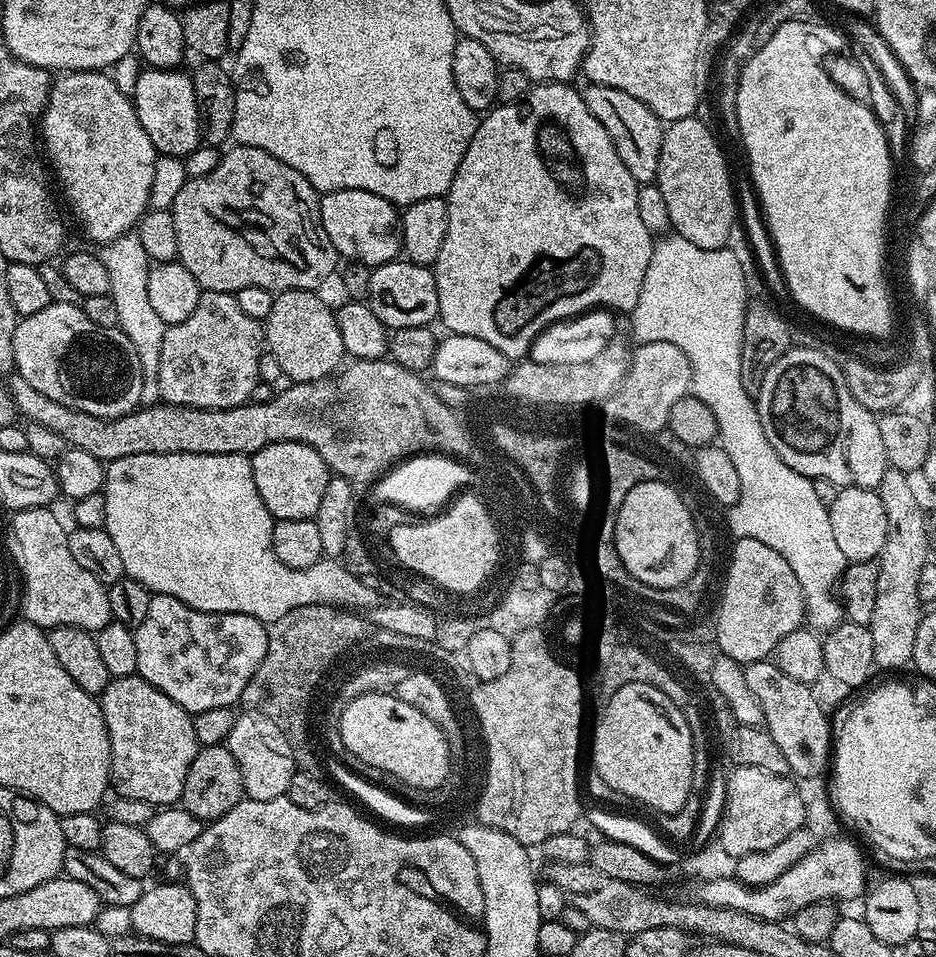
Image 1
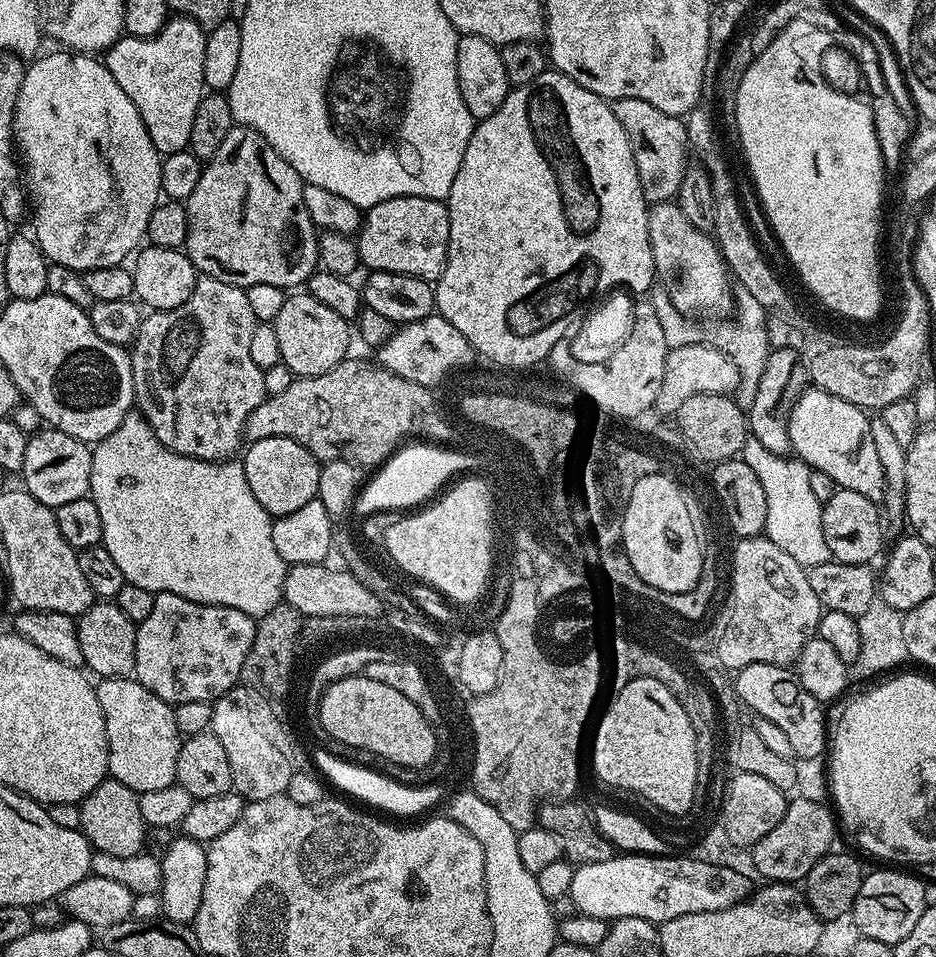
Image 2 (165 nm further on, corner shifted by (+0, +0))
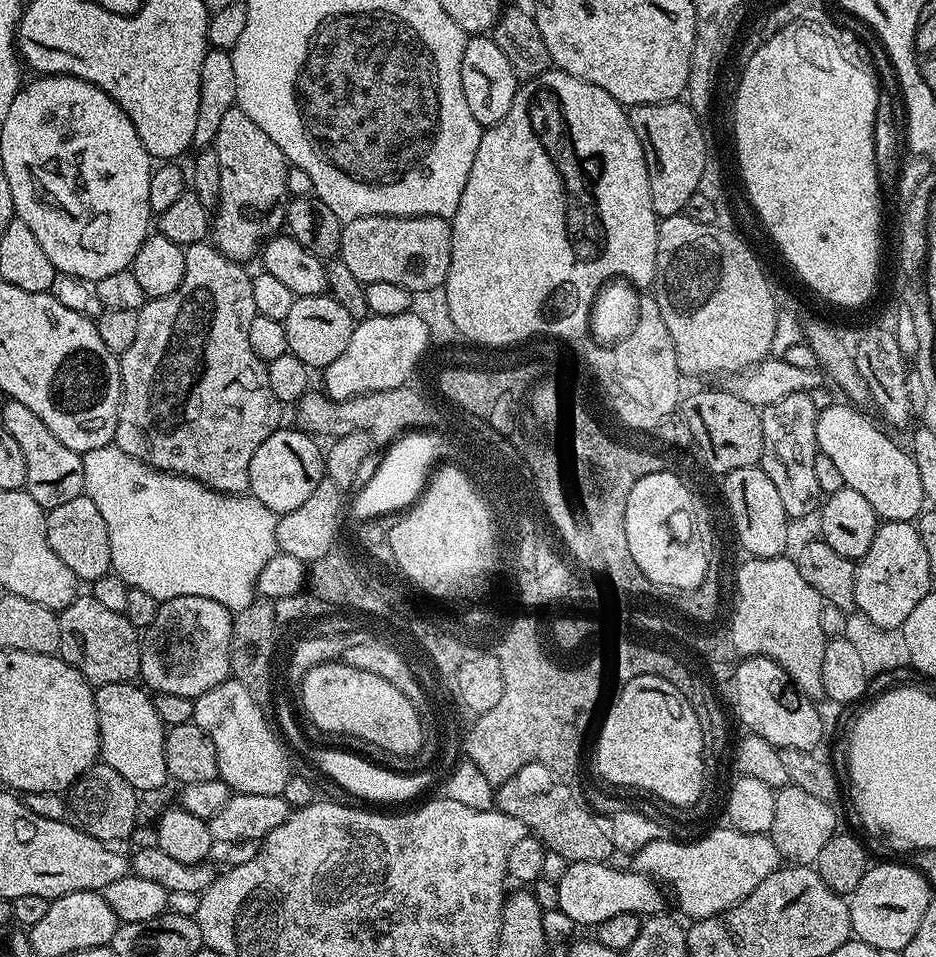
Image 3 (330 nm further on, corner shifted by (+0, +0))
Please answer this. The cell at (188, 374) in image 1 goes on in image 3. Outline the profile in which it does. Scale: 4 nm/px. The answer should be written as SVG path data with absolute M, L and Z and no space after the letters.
M189 244L184 248L186 270L182 274L182 282L174 294L154 296L145 299L143 306L138 309L138 331L134 343L119 356L120 362L120 409L118 410L118 426L114 443L130 458L138 458L151 468L160 472L173 472L176 476L185 476L205 484L216 492L229 494L244 494L248 492L248 479L250 478L250 458L254 458L254 450L270 438L276 429L281 427L280 411L282 405L278 398L274 398L274 390L270 390L268 365L260 360L258 354L250 348L250 324L256 317L254 306L254 290L252 289L252 276L247 272L245 265L238 260L231 260L226 254L216 249L215 244Z

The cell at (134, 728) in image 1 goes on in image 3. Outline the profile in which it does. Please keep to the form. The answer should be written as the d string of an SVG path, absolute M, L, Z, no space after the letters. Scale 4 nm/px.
M135 683L101 684L95 689L98 730L100 731L99 759L110 770L118 770L137 793L156 792L170 777L166 770L164 734L166 725L158 718L156 701L143 687Z

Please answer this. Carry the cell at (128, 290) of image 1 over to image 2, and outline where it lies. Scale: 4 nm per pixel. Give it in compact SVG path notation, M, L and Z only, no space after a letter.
M138 410L130 411L126 418L106 438L102 438L92 448L92 461L90 462L90 486L88 487L90 497L98 508L102 524L102 536L104 549L114 558L118 570L122 570L125 581L134 586L142 586L151 592L169 592L178 594L190 602L199 604L217 604L234 610L242 610L242 614L259 618L265 616L276 605L281 603L284 594L284 573L286 565L282 558L278 558L278 550L274 550L274 538L272 537L273 517L268 515L262 502L254 498L250 490L250 482L246 482L244 465L239 459L231 460L199 460L198 458L186 458L182 454L174 454L154 434L152 427L146 422L146 418Z

